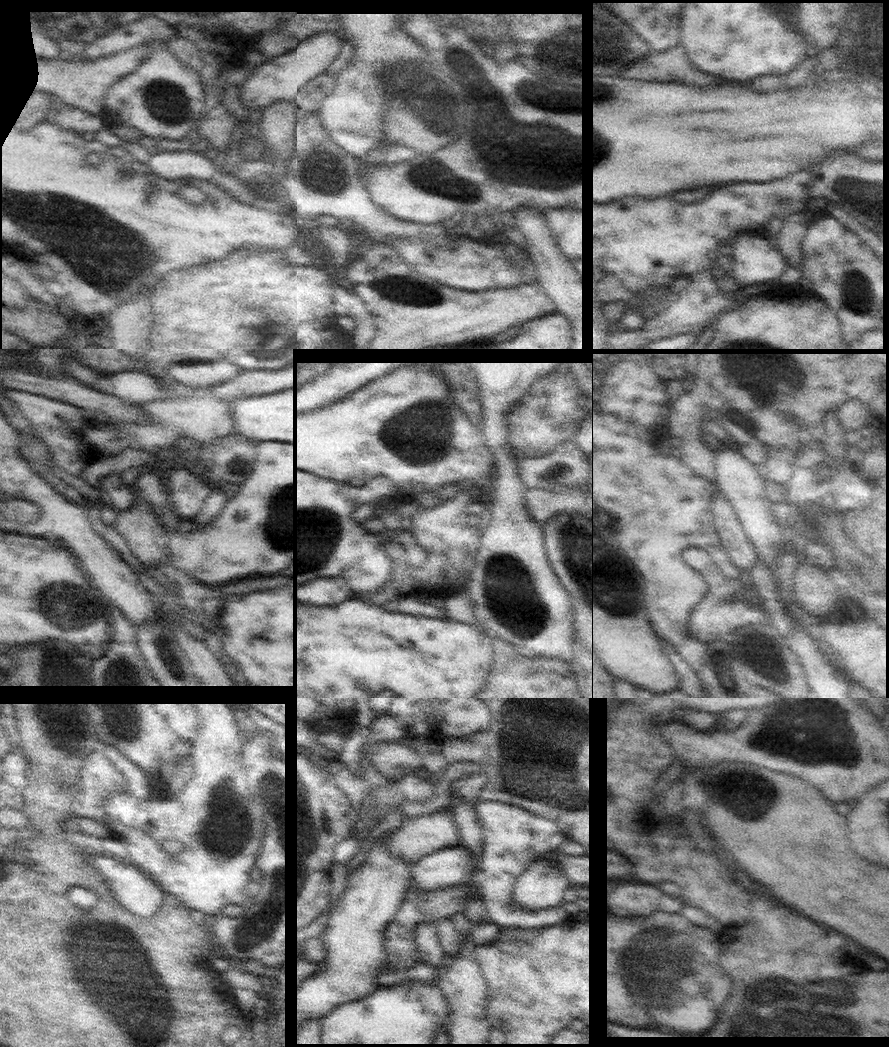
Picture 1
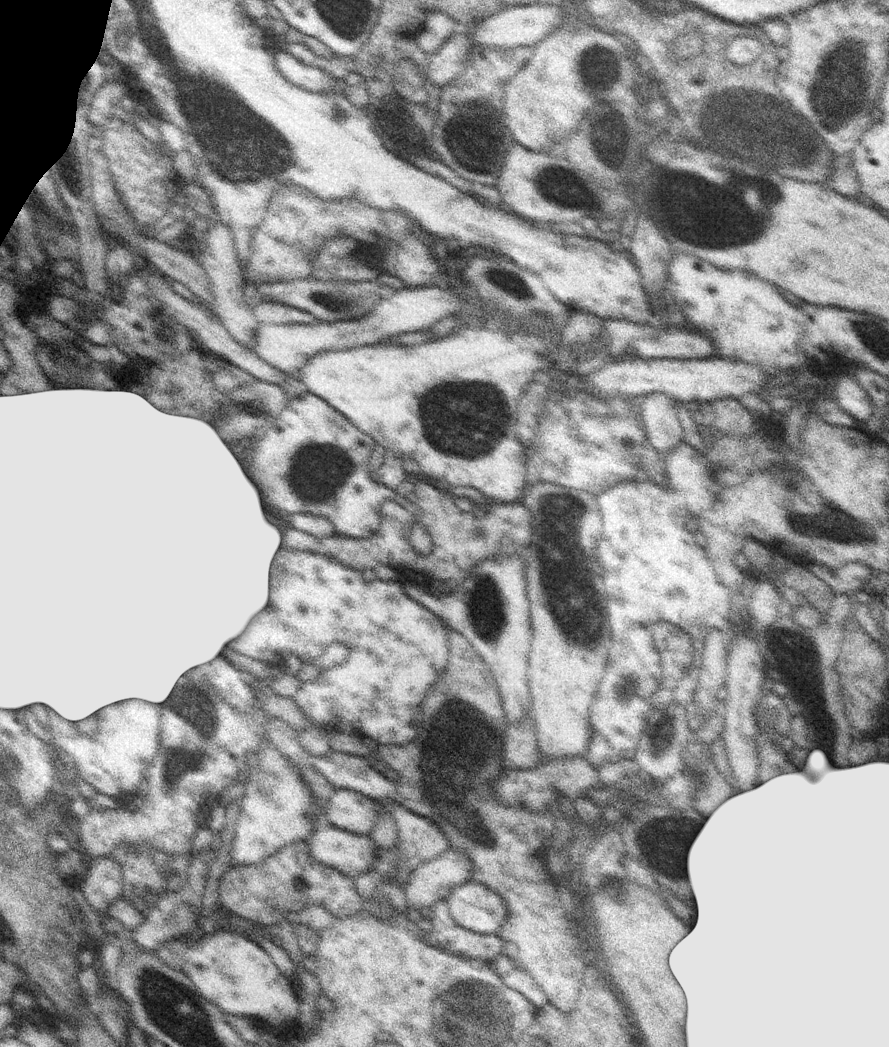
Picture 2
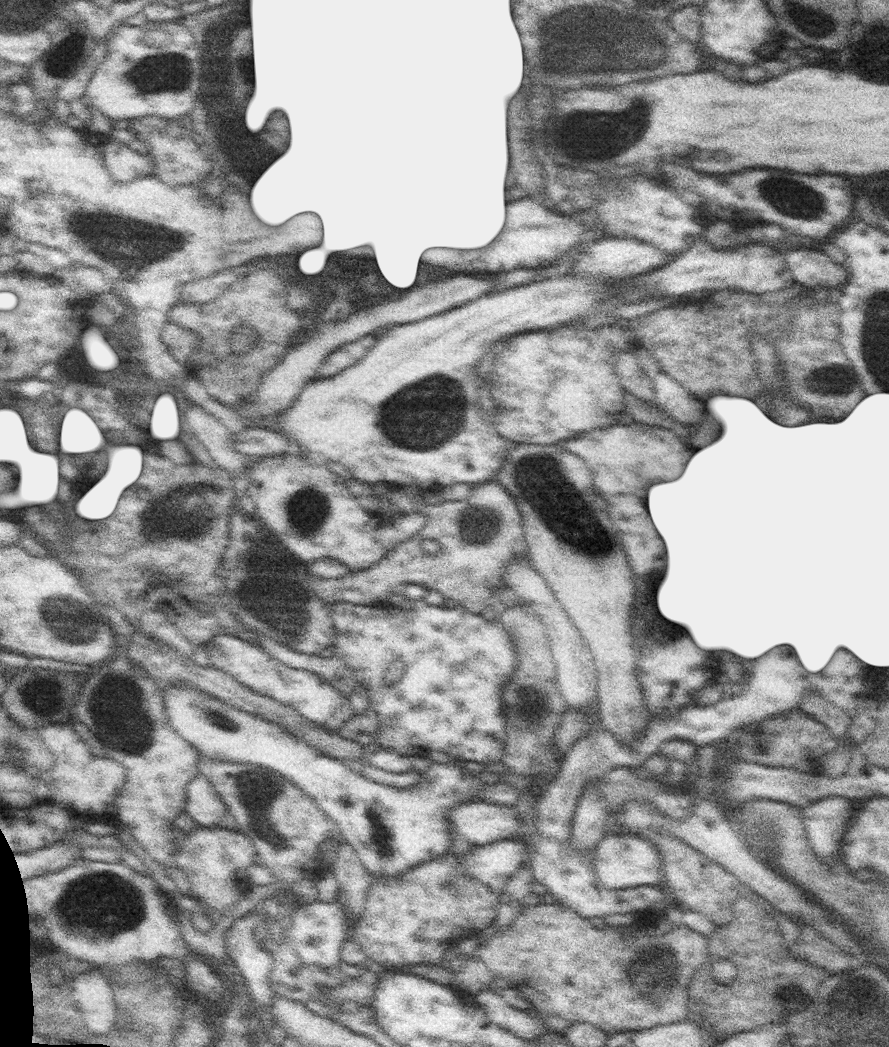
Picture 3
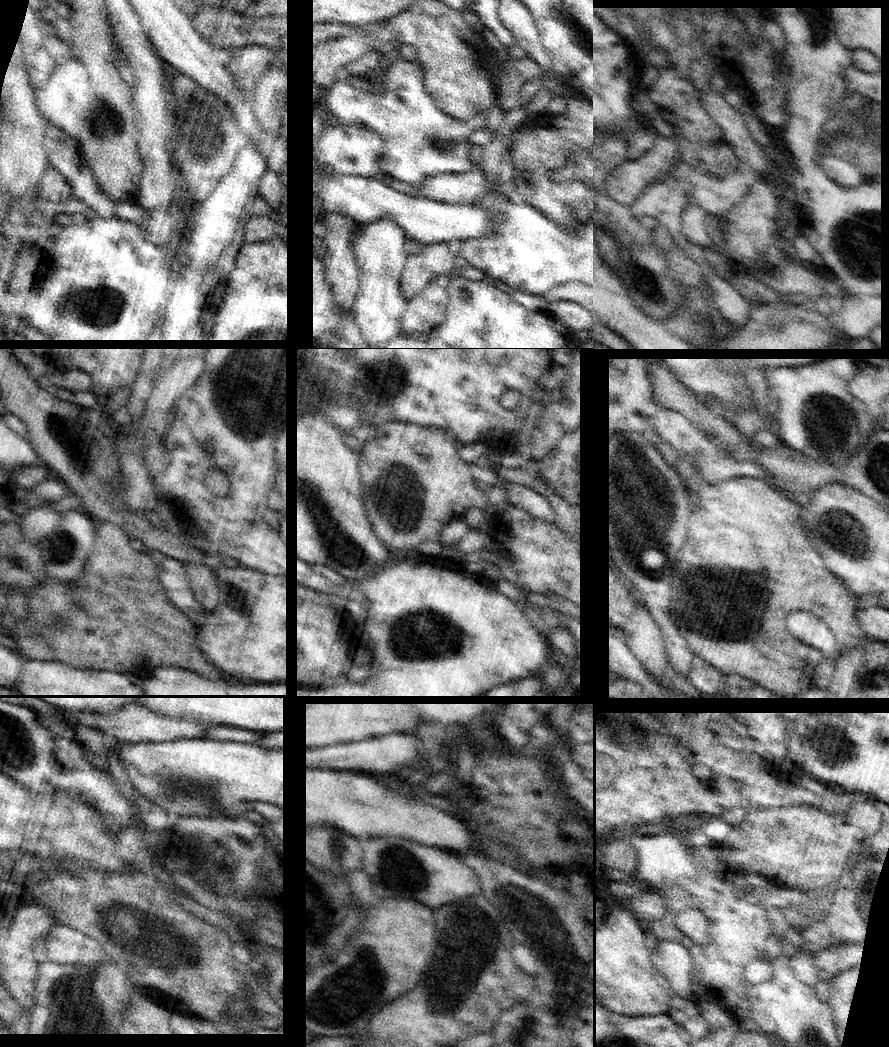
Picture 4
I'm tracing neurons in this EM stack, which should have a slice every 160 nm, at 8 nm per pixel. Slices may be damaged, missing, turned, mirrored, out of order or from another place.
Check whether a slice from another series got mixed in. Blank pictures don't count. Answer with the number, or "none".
none

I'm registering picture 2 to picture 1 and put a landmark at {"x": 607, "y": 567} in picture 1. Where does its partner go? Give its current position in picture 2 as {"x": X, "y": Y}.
{"x": 585, "y": 621}

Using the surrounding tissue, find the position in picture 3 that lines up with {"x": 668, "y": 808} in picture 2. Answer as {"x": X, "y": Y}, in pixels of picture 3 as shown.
{"x": 756, "y": 707}

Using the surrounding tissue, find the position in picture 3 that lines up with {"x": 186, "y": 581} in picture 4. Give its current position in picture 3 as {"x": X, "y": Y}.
{"x": 669, "y": 402}

